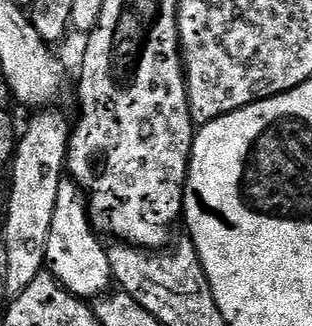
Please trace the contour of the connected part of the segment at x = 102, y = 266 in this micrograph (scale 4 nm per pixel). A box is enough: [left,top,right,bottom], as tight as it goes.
[44,178,114,302]

